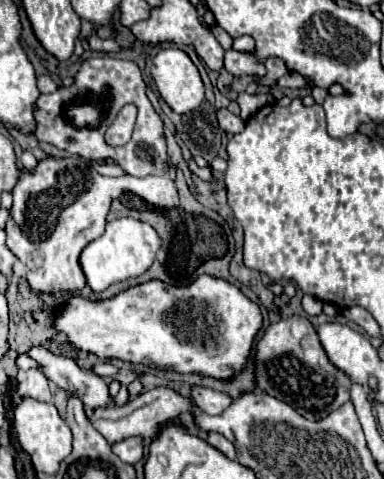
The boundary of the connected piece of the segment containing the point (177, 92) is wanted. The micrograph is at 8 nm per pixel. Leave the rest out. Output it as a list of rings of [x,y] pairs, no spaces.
[[[162,49],[154,57],[152,79],[174,113],[190,113],[204,99],[204,83],[196,65],[180,49]]]

